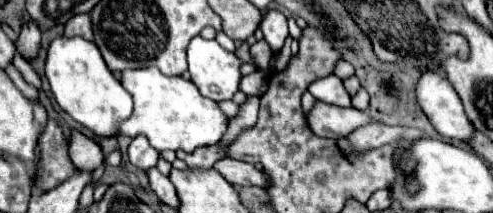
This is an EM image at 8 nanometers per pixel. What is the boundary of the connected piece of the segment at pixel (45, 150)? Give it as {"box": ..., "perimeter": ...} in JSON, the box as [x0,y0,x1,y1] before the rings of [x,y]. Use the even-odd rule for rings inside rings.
{"box":[35,120,77,192],"perimeter":[[[55,120],[47,122],[47,128],[39,138],[39,148],[41,160],[35,178],[35,188],[39,192],[49,192],[51,188],[57,188],[61,182],[65,182],[65,178],[77,174],[77,166],[69,156],[69,138]]]}

